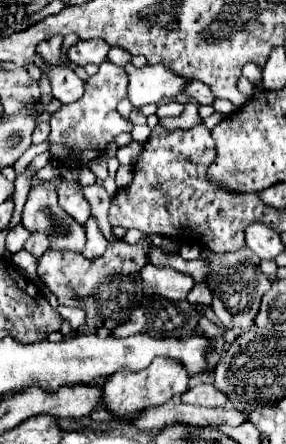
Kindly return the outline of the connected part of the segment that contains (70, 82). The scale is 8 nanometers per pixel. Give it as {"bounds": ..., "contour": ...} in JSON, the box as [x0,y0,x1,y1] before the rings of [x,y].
{"bounds":[26,54,84,104],"contour":[[[37,54],[28,60],[26,66],[29,65],[35,65],[41,70],[45,70],[45,74],[50,78],[50,84],[52,84],[52,94],[62,104],[72,104],[84,94],[84,82],[69,67],[46,67]]]}

